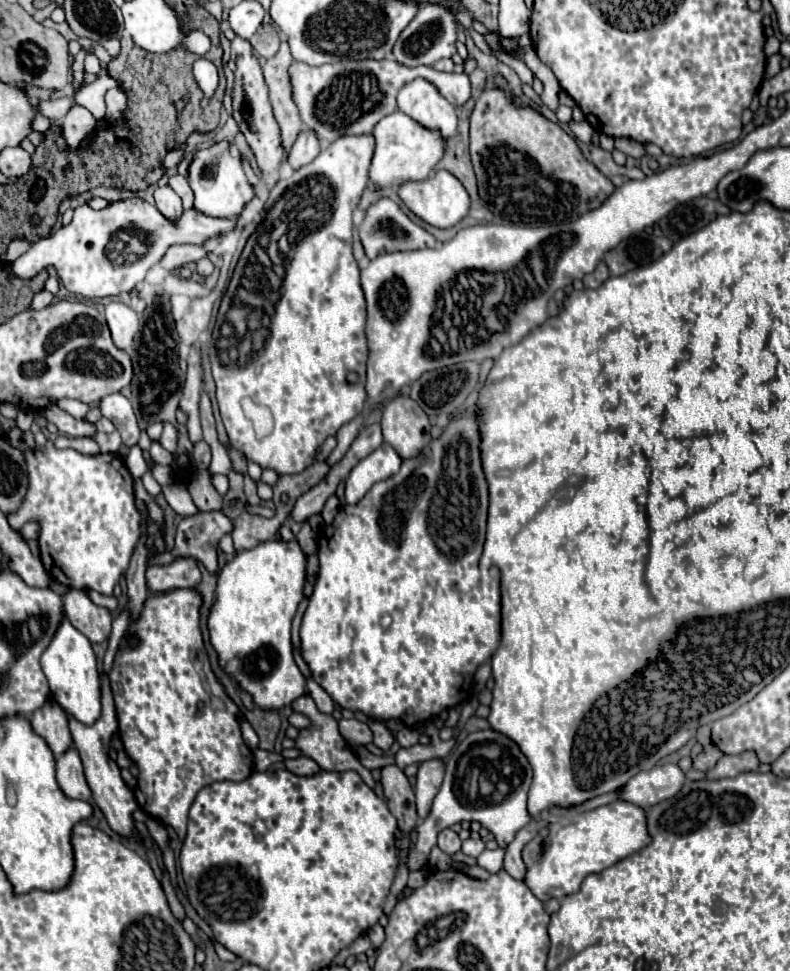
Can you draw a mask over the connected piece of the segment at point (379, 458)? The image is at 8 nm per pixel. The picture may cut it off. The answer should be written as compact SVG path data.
M382 443L376 451L372 451L352 469L350 477L346 479L346 501L348 503L360 501L374 483L398 473L400 463L402 459L394 451L394 447Z

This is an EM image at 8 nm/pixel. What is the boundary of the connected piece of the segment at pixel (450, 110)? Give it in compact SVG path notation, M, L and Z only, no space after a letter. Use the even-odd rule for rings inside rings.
M416 77L400 89L398 109L426 127L440 129L444 139L456 133L456 109L422 77Z

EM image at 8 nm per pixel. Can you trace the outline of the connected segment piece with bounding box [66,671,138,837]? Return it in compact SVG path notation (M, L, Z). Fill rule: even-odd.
M106 671L100 673L100 680L102 692L102 717L100 717L94 725L82 725L78 719L70 717L68 713L66 713L66 717L68 717L68 725L70 725L70 735L72 735L74 747L78 749L78 755L82 757L82 765L84 765L84 773L86 773L86 781L88 781L88 785L90 785L90 789L92 789L92 797L94 797L96 805L104 811L104 815L106 815L106 819L108 819L108 825L110 825L116 833L120 833L120 835L124 835L124 837L130 837L130 835L132 835L132 823L134 823L132 813L134 813L134 809L138 807L138 803L136 803L136 799L134 799L133 791L130 791L130 789L126 787L126 783L122 781L120 767L110 759L109 746L107 743L110 742L112 734L118 730L118 721L116 709L114 709L114 697L112 697L112 689L110 689L110 681L108 681L108 673L106 673Z

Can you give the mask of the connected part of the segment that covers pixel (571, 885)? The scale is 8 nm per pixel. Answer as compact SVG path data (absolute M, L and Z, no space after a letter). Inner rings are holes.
M614 801L592 811L570 811L556 817L544 835L536 835L524 847L524 863L528 867L526 885L540 899L566 897L576 893L582 881L592 875L608 869L610 865L622 861L624 857L644 849L650 843L650 833L646 829L646 811L628 801ZM550 841L550 847L542 853L540 843Z

